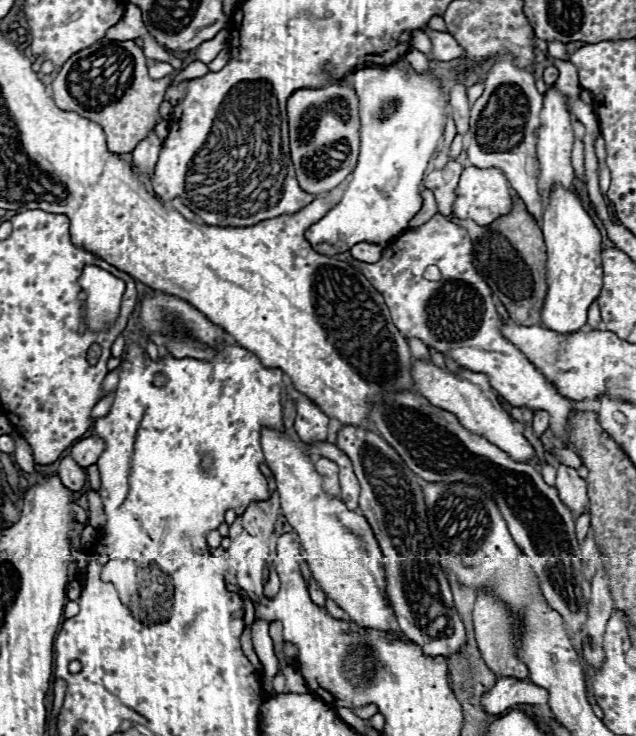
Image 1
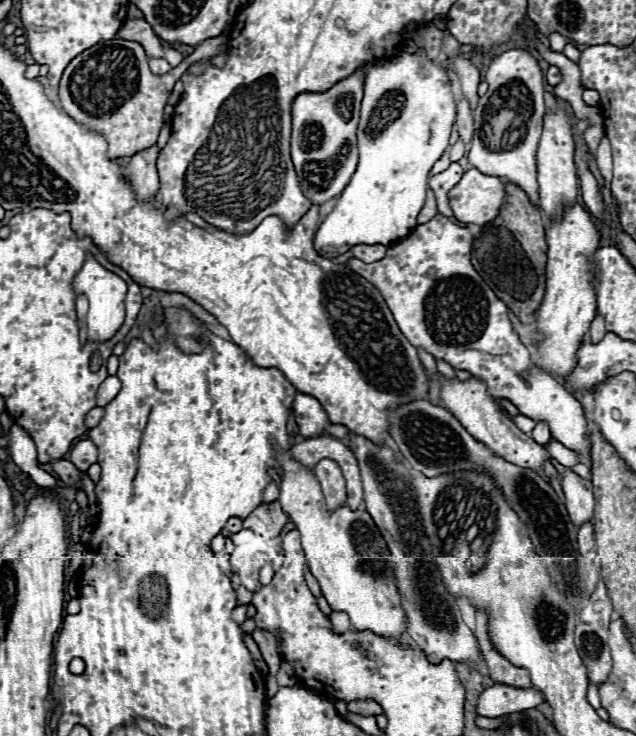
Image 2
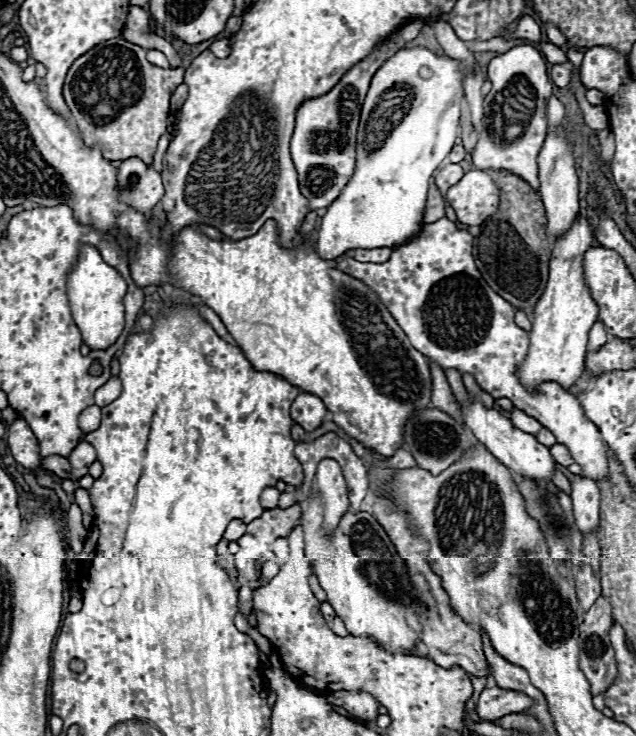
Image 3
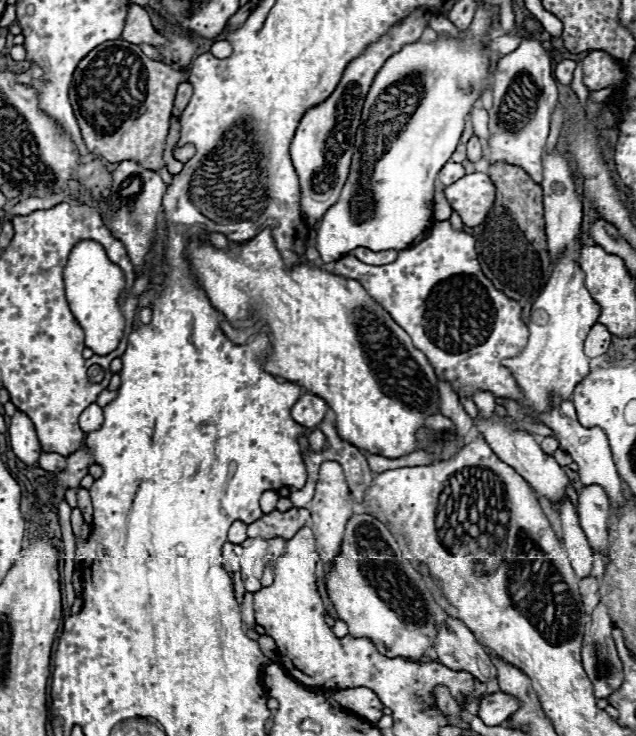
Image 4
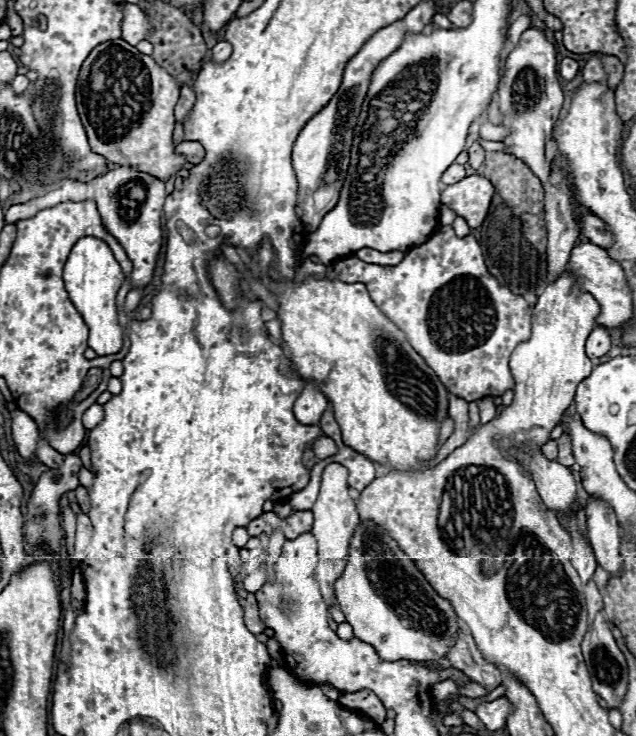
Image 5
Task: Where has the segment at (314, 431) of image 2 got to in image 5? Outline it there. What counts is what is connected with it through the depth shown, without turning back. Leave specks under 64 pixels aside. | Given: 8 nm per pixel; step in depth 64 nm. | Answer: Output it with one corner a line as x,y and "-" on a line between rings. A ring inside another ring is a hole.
306,384
302,394
298,396
298,400
294,402
294,416
298,418
298,422
302,424
318,424
322,414
328,408
328,398
314,386
314,384

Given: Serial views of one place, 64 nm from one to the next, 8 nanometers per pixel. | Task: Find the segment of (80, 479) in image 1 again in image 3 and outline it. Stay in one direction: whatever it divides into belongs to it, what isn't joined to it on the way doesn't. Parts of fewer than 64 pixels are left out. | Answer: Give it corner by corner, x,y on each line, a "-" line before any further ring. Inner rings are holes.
48,456
48,458
42,458
42,466
50,472
54,472
56,476
60,476
62,480
70,478
70,472
72,472
72,466
66,458
62,456

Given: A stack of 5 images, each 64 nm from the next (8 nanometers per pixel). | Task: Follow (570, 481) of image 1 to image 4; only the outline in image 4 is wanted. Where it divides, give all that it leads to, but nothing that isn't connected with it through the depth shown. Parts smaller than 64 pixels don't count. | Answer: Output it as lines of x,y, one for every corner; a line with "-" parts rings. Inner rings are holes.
594,484
594,486
582,486
578,490
578,520
580,528
586,534
590,546
594,550
600,550
604,556
610,550
608,542
608,514
610,514
610,502
606,492

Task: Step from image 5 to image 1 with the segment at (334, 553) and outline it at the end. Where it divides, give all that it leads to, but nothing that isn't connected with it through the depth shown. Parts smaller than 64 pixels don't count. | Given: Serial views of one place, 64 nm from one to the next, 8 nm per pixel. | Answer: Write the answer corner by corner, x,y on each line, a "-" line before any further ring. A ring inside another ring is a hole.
320,458
316,462
316,472
322,476
324,480
324,490
330,496
338,496
340,494
340,484
338,484
338,466
328,460
328,458

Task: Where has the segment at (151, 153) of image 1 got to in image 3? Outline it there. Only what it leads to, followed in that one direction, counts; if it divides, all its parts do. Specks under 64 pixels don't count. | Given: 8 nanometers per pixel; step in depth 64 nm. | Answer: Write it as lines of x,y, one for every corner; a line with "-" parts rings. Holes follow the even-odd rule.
128,158
122,162
118,168
118,186
122,186
120,198
146,216
150,216
152,208
164,194
160,174
140,158

